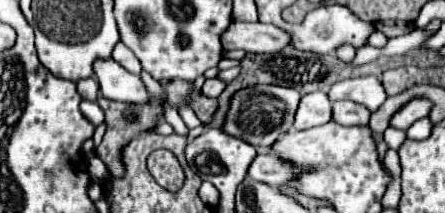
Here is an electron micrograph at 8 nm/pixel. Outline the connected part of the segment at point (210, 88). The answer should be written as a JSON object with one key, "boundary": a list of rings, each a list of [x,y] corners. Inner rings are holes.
{"boundary":[[[214,78],[214,80],[206,80],[200,92],[202,92],[206,98],[216,98],[216,96],[224,90],[224,86],[226,86],[226,82],[222,82],[222,80]]]}

